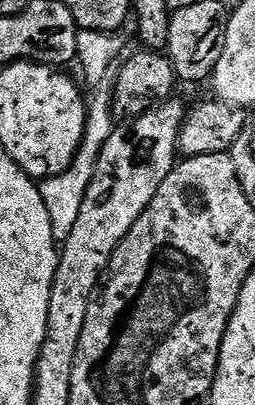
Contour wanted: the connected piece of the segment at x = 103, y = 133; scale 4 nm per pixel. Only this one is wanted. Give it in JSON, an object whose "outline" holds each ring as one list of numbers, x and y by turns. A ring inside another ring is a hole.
{"outline":[[80,30,78,35,77,63,81,65,85,81,89,84,90,89,87,91,85,99,87,103,86,129,83,132,78,153,74,157,74,163,61,175,44,178,39,185,46,210,49,212,50,226,53,227,56,235,68,234,77,223,84,196,98,163,98,157,100,157,104,143,108,141,109,136,115,130,113,81,110,75,108,78,107,75,111,69,113,58,121,51,120,39,118,34,89,32,87,30]]}

